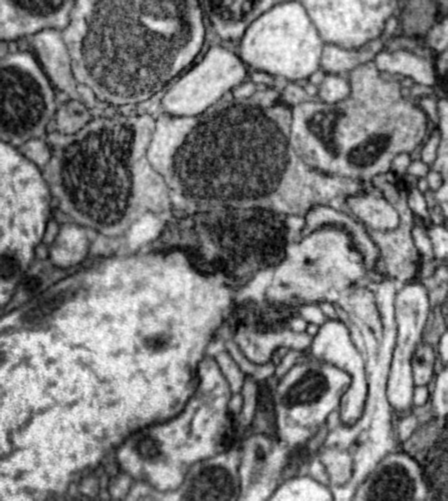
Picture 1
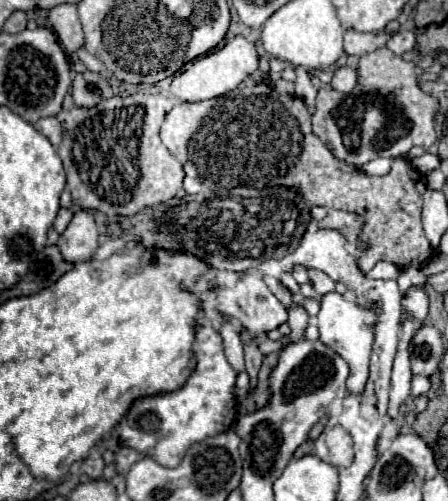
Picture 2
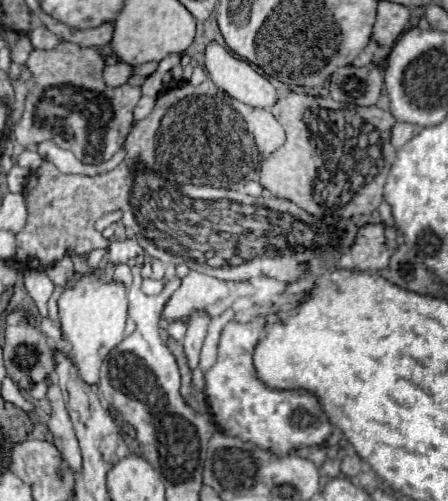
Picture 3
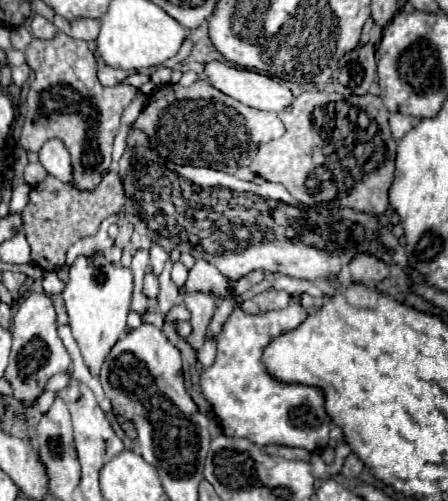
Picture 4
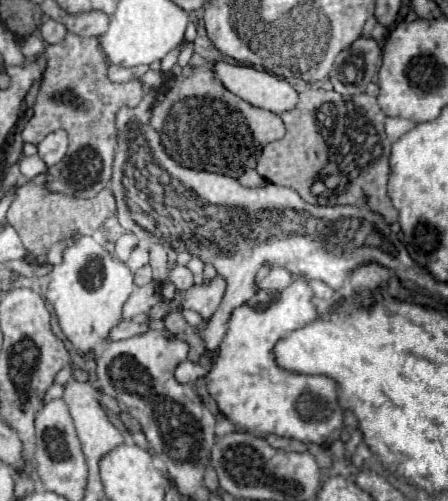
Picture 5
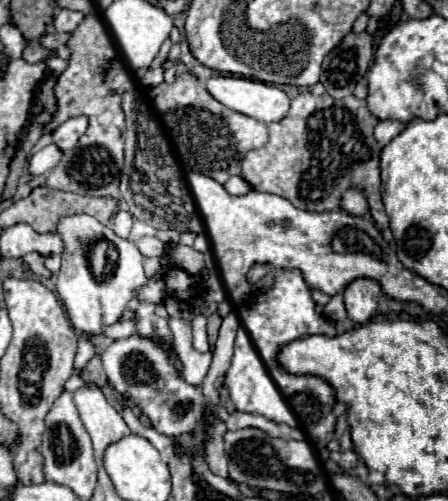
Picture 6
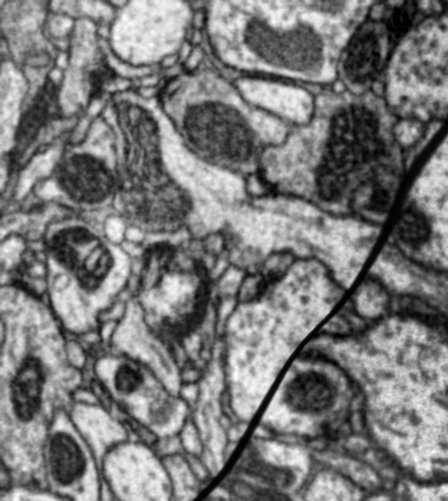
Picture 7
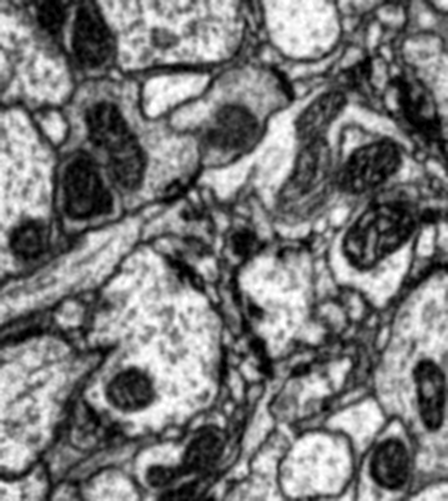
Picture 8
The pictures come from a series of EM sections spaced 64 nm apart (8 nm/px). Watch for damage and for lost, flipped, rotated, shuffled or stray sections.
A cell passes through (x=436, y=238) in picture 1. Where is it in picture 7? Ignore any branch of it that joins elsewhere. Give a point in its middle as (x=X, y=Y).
(x=8, y=253)

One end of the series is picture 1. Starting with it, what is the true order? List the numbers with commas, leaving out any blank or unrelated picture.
1, 2, 3, 4, 5, 6, 7, 8

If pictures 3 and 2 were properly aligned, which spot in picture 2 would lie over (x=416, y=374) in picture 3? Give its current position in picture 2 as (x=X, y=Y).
(x=27, y=377)

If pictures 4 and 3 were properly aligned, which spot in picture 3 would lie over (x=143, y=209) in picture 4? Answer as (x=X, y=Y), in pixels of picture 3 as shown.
(x=140, y=218)

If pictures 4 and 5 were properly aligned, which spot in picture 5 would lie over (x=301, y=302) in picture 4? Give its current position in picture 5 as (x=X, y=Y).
(x=301, y=298)

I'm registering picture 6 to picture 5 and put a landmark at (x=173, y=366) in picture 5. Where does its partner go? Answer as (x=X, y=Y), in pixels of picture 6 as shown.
(x=185, y=359)

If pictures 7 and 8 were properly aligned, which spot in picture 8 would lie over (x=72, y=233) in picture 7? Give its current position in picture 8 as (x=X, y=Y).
(x=383, y=217)

